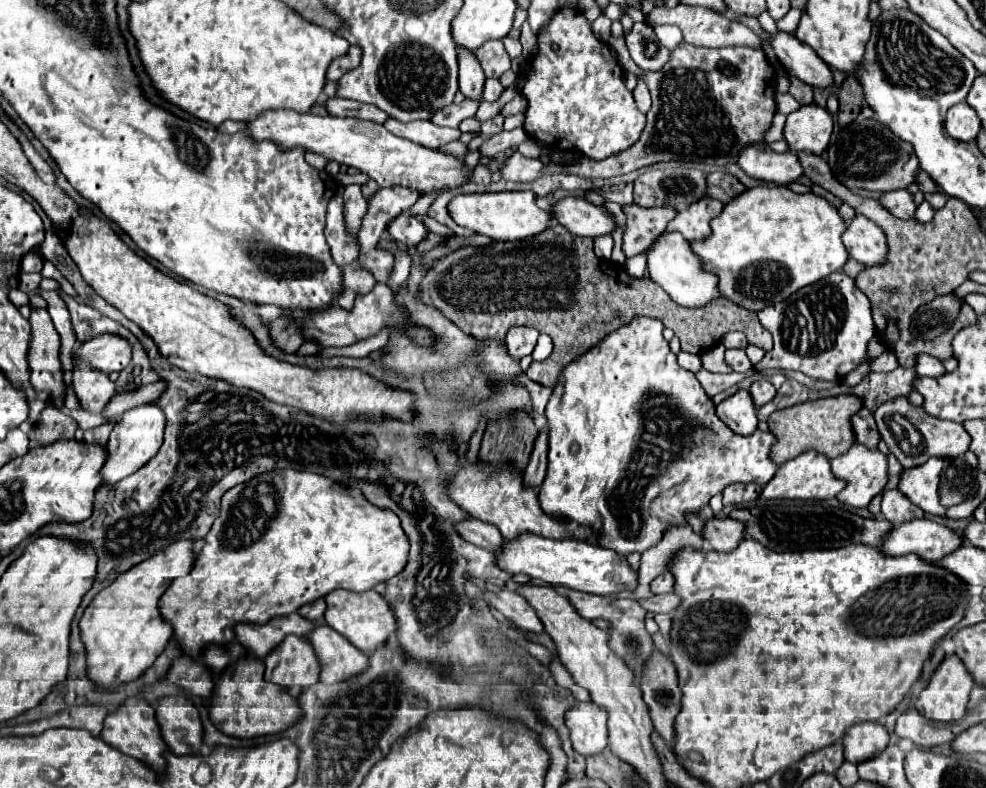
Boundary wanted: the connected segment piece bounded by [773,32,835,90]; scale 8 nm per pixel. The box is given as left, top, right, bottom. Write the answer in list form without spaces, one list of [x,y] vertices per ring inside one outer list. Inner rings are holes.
[[[779,32],[773,36],[773,50],[779,62],[789,70],[791,76],[813,88],[835,88],[833,72],[819,60],[819,56],[803,42],[799,42],[793,34]]]

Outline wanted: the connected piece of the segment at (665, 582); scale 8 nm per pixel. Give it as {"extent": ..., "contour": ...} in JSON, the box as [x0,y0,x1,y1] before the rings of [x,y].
{"extent":[651,572,673,594],"contour":[[[669,572],[659,574],[653,582],[651,582],[651,592],[653,594],[667,594],[673,590],[673,576]]]}

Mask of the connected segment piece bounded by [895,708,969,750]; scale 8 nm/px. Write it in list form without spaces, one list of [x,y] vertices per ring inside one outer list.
[[[915,708],[905,710],[895,722],[895,734],[899,738],[907,738],[925,750],[939,744],[949,744],[965,728],[969,728],[965,718],[961,722],[941,724],[941,722],[931,722],[923,718],[919,712],[915,712]]]

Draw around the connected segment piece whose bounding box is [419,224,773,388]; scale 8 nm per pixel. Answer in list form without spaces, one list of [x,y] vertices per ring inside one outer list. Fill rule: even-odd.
[[[551,226],[545,232],[541,232],[535,238],[517,240],[517,242],[495,242],[491,246],[471,246],[465,244],[457,248],[455,252],[447,254],[439,262],[431,266],[431,270],[425,274],[425,278],[419,284],[419,298],[423,304],[437,308],[445,318],[449,318],[455,326],[459,326],[465,334],[477,338],[477,340],[503,340],[507,330],[513,326],[527,326],[535,328],[537,332],[543,332],[551,336],[555,348],[553,354],[543,362],[533,362],[527,370],[527,376],[547,388],[555,388],[559,382],[559,376],[571,360],[581,356],[583,352],[591,350],[599,340],[603,340],[609,332],[619,330],[619,326],[629,324],[635,316],[649,316],[663,322],[665,328],[671,328],[675,336],[681,342],[681,350],[689,354],[703,354],[705,350],[719,344],[723,334],[731,330],[741,330],[749,344],[755,344],[769,352],[773,348],[771,334],[761,326],[759,330],[759,318],[755,312],[747,312],[735,304],[731,304],[725,298],[715,298],[707,302],[703,308],[683,308],[675,304],[663,288],[659,288],[651,278],[633,280],[623,268],[619,268],[611,260],[601,260],[593,254],[593,240],[591,238],[579,238],[569,234],[563,226]]]

